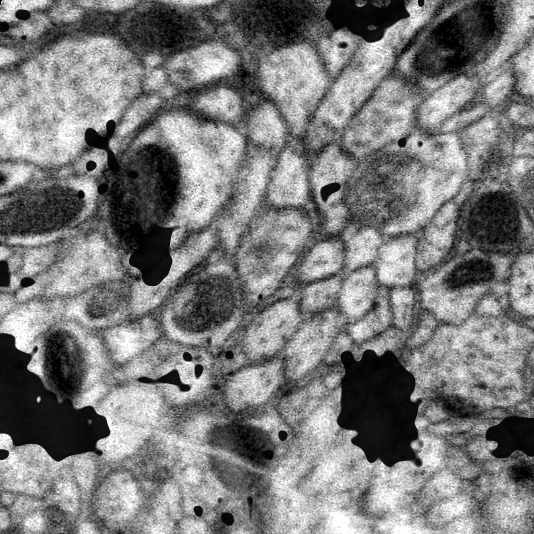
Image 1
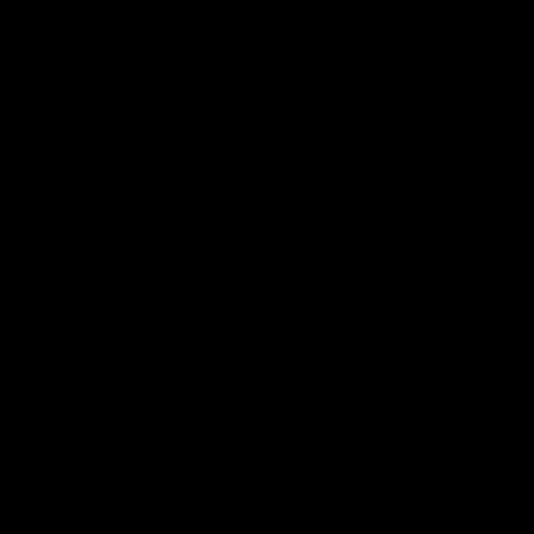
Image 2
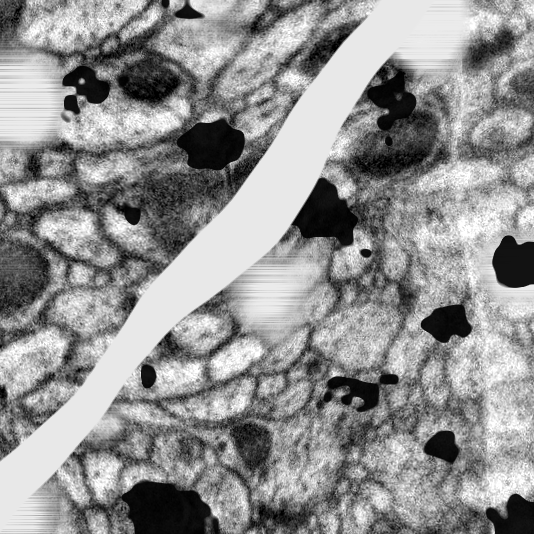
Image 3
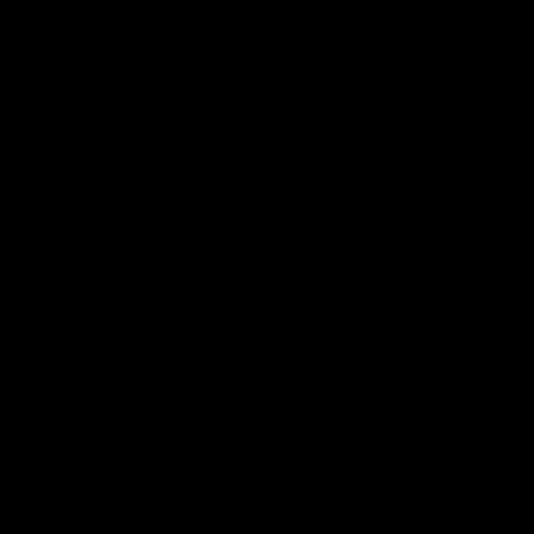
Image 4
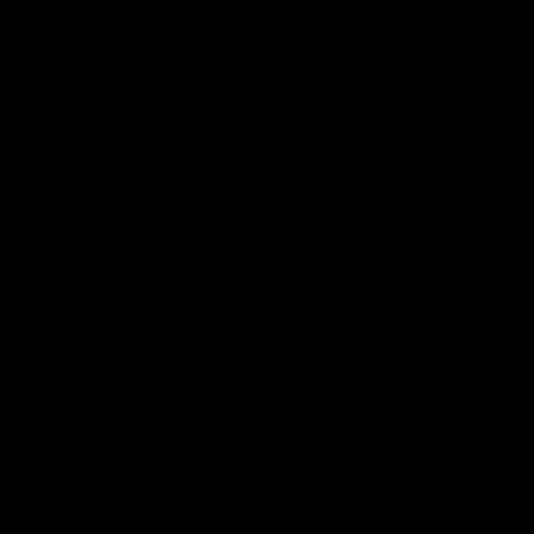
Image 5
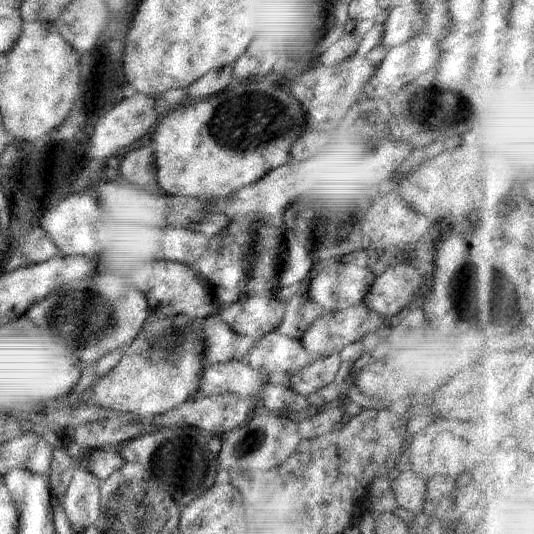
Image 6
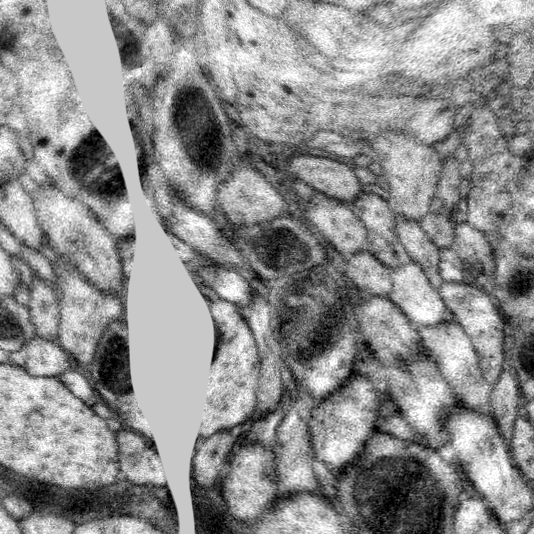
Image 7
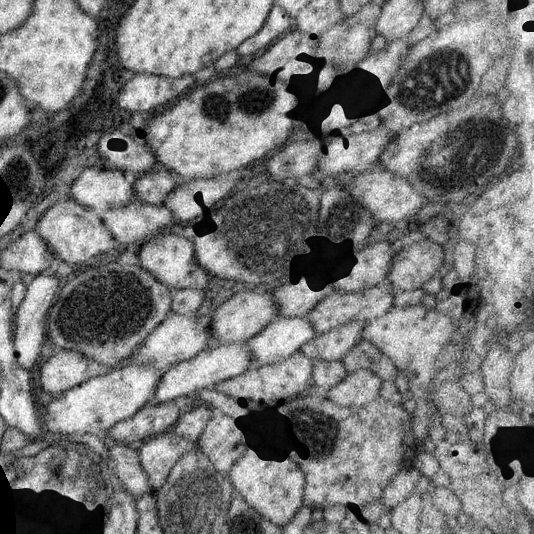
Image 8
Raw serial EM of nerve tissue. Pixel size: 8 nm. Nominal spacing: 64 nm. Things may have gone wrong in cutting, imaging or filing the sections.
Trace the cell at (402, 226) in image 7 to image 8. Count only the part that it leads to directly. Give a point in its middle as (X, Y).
(334, 346)

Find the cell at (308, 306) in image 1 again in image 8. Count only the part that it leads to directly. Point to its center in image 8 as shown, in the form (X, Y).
(295, 299)

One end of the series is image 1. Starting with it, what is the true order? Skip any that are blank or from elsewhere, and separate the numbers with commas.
1, 6, 7, 3, 8

